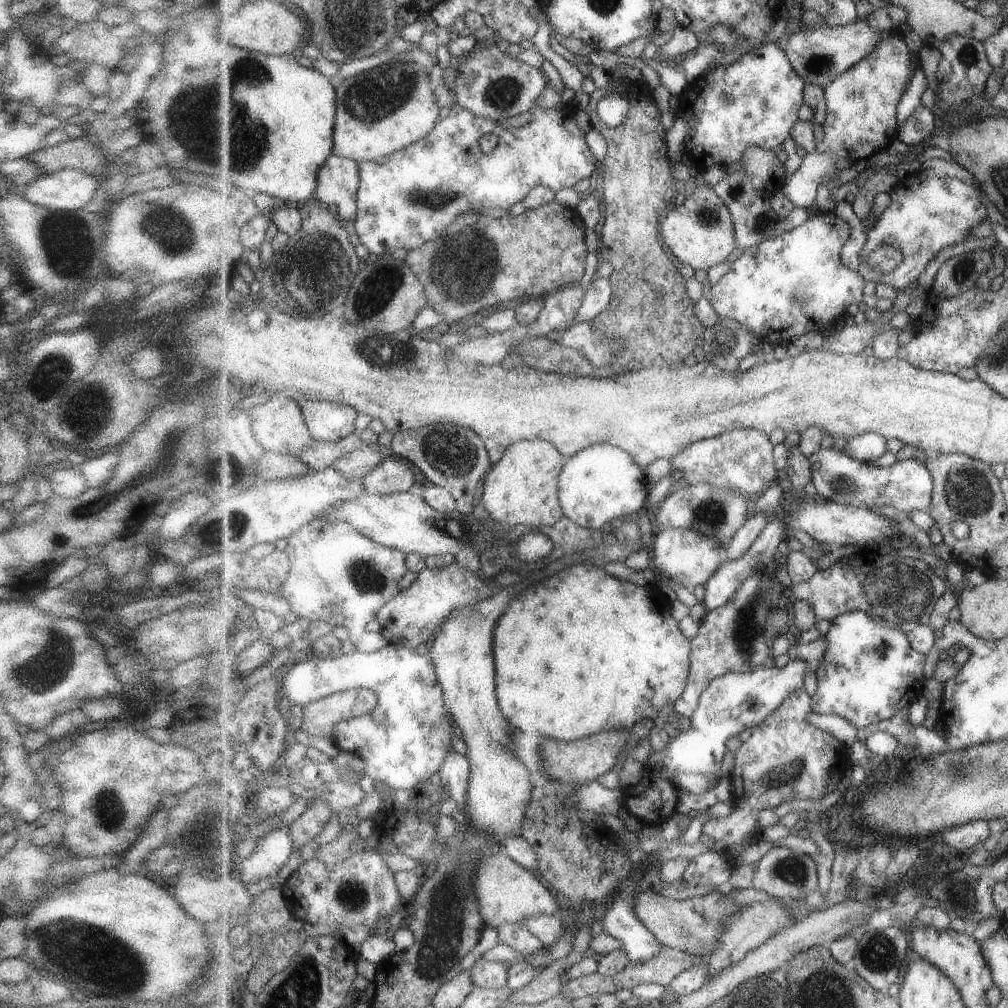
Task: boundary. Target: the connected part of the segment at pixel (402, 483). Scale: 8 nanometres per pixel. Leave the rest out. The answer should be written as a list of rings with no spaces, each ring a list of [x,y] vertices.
[[[396,458],[385,459],[380,466],[373,467],[363,478],[366,491],[373,494],[391,494],[415,489],[413,470]]]

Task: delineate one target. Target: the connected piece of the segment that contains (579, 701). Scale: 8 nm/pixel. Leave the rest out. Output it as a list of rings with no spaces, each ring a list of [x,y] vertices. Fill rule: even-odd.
[[[573,563],[569,565],[569,568],[565,567],[565,570],[561,570],[559,574],[555,574],[555,576],[551,576],[551,578],[547,578],[547,580],[543,580],[543,582],[539,582],[539,584],[533,584],[533,588],[529,586],[527,590],[525,590],[525,594],[523,592],[519,592],[515,598],[513,598],[513,602],[509,604],[509,608],[507,608],[507,612],[505,612],[505,616],[501,615],[499,621],[497,621],[496,627],[493,631],[493,654],[495,656],[495,664],[496,664],[496,695],[498,698],[498,703],[500,704],[501,712],[505,715],[505,720],[509,722],[509,728],[513,728],[513,744],[511,747],[515,754],[521,758],[521,752],[517,752],[515,750],[515,740],[517,738],[521,738],[523,736],[523,740],[525,740],[525,734],[538,734],[539,738],[545,739],[557,739],[562,741],[576,741],[579,739],[584,739],[589,735],[593,735],[595,733],[602,733],[605,731],[627,731],[630,730],[639,722],[639,720],[645,720],[645,718],[650,718],[651,720],[655,720],[657,716],[659,716],[659,712],[667,706],[667,704],[674,704],[677,702],[677,699],[680,698],[681,695],[684,694],[688,678],[690,675],[690,671],[692,670],[692,640],[689,640],[683,632],[681,632],[681,628],[679,628],[679,621],[675,620],[673,616],[669,613],[669,607],[671,606],[671,602],[663,595],[663,593],[659,592],[656,586],[636,586],[631,582],[626,582],[625,580],[619,580],[619,578],[613,578],[613,576],[609,576],[609,574],[605,573],[603,570],[603,566],[595,566],[591,563]]]

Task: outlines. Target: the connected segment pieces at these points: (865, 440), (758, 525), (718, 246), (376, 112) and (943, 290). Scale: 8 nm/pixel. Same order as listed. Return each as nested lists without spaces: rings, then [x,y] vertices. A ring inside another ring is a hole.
[[[867,433],[843,441],[844,450],[859,462],[877,462],[887,452],[887,439],[879,433]]]
[[[752,509],[750,518],[735,532],[731,542],[726,544],[726,548],[723,550],[724,557],[732,561],[741,558],[764,529],[767,522],[768,520],[762,512],[755,514],[755,510]]]
[[[694,180],[683,204],[673,205],[660,223],[660,239],[669,254],[677,263],[689,265],[693,270],[708,271],[719,263],[726,263],[727,256],[736,250],[731,212],[711,187]]]
[[[391,61],[370,71],[359,73],[336,85],[336,124],[335,148],[339,157],[346,157],[356,162],[386,161],[398,151],[404,151],[411,144],[427,137],[439,123],[439,104],[435,98],[435,84],[429,80],[431,66],[421,67],[412,62]]]
[[[978,248],[953,256],[945,261],[934,278],[931,286],[937,296],[953,298],[965,294],[967,290],[977,287],[979,276],[983,275],[993,264],[993,248]]]

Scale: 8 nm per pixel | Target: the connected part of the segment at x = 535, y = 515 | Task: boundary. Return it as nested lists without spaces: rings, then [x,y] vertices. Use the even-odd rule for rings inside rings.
[[[521,440],[505,452],[505,456],[493,466],[493,472],[485,475],[478,501],[484,504],[489,516],[499,524],[511,526],[525,525],[532,530],[541,530],[542,527],[552,527],[564,518],[564,510],[560,503],[560,474],[567,464],[567,456],[563,456],[553,444],[545,440]]]

